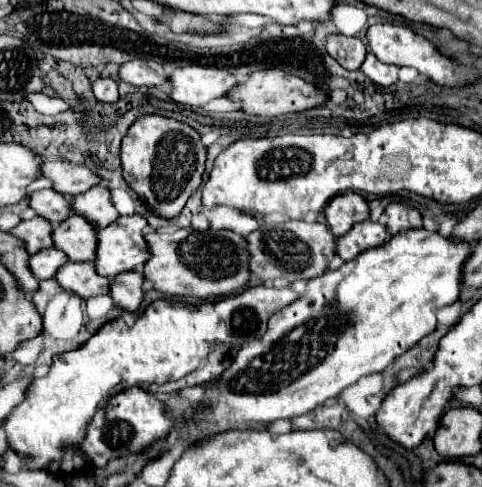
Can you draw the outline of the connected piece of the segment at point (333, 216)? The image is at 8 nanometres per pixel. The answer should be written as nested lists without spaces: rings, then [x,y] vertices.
[[[346,193],[326,203],[324,215],[332,233],[338,237],[348,233],[356,223],[368,219],[370,211],[368,211],[366,199],[360,193]]]

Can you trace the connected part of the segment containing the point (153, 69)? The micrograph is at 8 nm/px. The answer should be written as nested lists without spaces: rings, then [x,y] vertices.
[[[134,59],[120,65],[118,81],[130,83],[134,87],[148,87],[148,85],[164,85],[166,83],[166,71],[160,63],[146,61],[146,59]]]

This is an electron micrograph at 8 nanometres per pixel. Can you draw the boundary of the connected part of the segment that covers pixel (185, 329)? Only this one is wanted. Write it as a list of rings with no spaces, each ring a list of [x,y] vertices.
[[[258,285],[214,303],[203,302],[198,307],[184,307],[168,299],[158,299],[148,305],[132,327],[128,327],[122,317],[108,321],[82,347],[56,355],[50,373],[30,383],[24,403],[4,419],[10,447],[24,455],[28,469],[50,471],[54,461],[68,457],[82,457],[88,467],[88,459],[74,447],[82,443],[96,407],[102,405],[104,397],[108,399],[118,393],[118,385],[160,385],[182,379],[198,369],[212,345],[216,345],[218,325],[220,331],[226,333],[226,321],[234,321],[236,335],[246,343],[252,337],[262,337],[270,315],[292,303],[296,297],[298,295],[288,287],[276,289]]]

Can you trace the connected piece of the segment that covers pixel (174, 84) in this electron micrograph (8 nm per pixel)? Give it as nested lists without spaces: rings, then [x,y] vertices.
[[[188,63],[170,75],[170,99],[186,107],[200,107],[226,95],[226,91],[234,87],[234,81],[234,75],[224,68]]]

